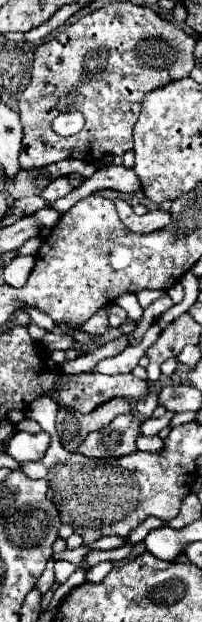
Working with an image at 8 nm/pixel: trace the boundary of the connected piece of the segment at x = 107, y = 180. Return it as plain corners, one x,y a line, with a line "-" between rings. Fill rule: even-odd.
112,165
108,169
98,169
78,189
74,189
72,193
68,193
66,197
60,197
54,203
48,203
48,207
52,207
54,211
58,211
62,215
76,201
80,201
82,197
88,197
88,195
92,195
94,191
100,191
100,189
114,189
114,191
122,191
122,193
136,193
138,189
142,189
142,183
140,183
138,177
134,177
132,169

